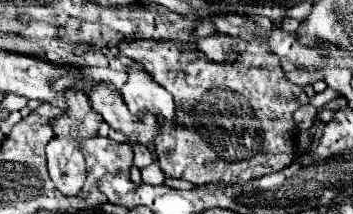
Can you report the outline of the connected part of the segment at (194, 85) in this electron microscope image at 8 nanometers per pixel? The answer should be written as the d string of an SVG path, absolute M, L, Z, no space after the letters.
M196 35L188 37L186 41L138 39L120 45L122 55L142 63L144 69L152 75L152 79L174 95L178 115L174 123L166 119L158 119L162 129L158 133L158 143L154 143L158 165L166 177L186 179L198 187L206 183L218 183L218 181L246 183L262 175L282 171L294 161L298 125L292 115L298 107L308 103L308 95L304 93L304 87L294 85L286 79L280 67L280 59L270 55L270 51L262 47L262 43L246 43L242 39L236 39L236 43L240 51L238 63L210 61L206 55L202 55L196 49Z

